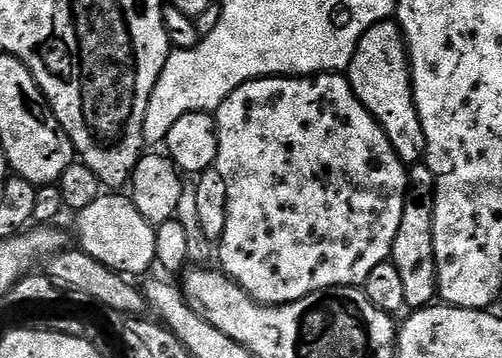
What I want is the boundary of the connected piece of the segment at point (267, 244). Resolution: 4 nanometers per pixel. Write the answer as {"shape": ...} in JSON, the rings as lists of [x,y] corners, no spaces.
{"shape":[[[321,73],[315,77],[265,77],[263,79],[251,79],[249,83],[244,83],[238,89],[234,89],[234,93],[230,93],[230,97],[226,97],[226,101],[222,101],[222,105],[214,114],[216,116],[216,128],[218,129],[218,157],[216,158],[214,170],[222,173],[222,178],[226,181],[227,190],[226,227],[218,240],[218,259],[220,255],[221,263],[219,263],[219,266],[222,268],[224,274],[227,275],[229,279],[234,280],[250,298],[256,300],[258,303],[283,305],[285,303],[298,301],[310,293],[329,291],[332,287],[360,287],[366,281],[366,277],[370,277],[370,273],[377,265],[389,262],[392,254],[392,246],[394,245],[394,237],[398,237],[398,225],[402,225],[402,205],[408,192],[409,168],[400,160],[398,153],[394,153],[394,149],[390,145],[386,133],[380,128],[380,122],[364,108],[362,101],[358,101],[354,89],[349,85],[347,78],[345,78],[343,74]]]}

